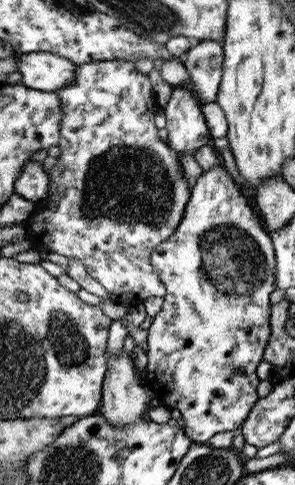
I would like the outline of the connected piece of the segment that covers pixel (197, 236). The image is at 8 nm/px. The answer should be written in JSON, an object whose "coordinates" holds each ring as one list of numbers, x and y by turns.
{"coordinates":[[222,160,219,164,208,171,203,171,194,187,191,189,192,194,187,201,182,223,178,225,176,231,172,233,172,237,168,237,167,241,160,243,157,250,153,252,151,265,156,269,156,273,160,276,162,283,165,283,166,295,164,295,164,304,160,312,154,315,152,323,148,330,148,366,145,369,144,380,148,382,150,389,154,391,163,405,170,410,178,409,182,413,182,420,185,426,183,430,194,443,207,445,208,440,216,433,222,431,234,431,238,429,249,417,249,411,256,405,258,395,256,395,256,387,260,383,260,379,256,377,256,367,258,363,263,361,265,347,268,346,269,337,272,330,272,324,269,317,272,314,273,307,270,303,270,295,276,290,277,277,277,253,273,245,273,239,262,229,260,219,254,215,254,209,248,205,248,198,240,193,240,185,234,183,234,179,230,177,230,173,224,167]]}

